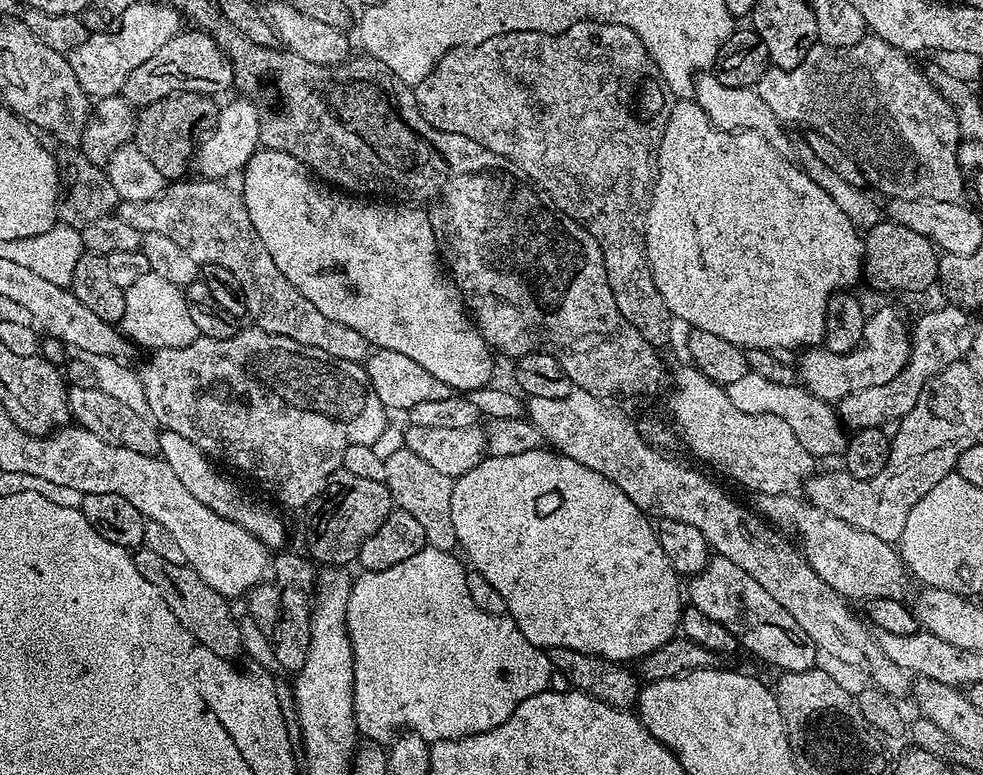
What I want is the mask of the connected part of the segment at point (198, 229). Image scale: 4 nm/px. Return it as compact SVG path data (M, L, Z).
M181 178L169 183L159 196L150 198L146 202L123 201L118 208L118 215L122 218L122 222L134 226L134 230L142 234L146 232L166 234L166 238L178 242L182 250L188 251L190 258L194 258L197 265L217 264L225 270L230 270L230 274L238 278L238 286L242 286L242 294L246 298L248 307L247 315L252 316L251 323L255 327L266 330L270 334L282 334L282 338L294 338L294 342L314 346L318 350L323 350L325 354L334 354L334 358L363 361L370 352L368 340L362 338L358 330L350 330L350 326L342 326L342 322L334 322L326 318L326 314L322 314L322 310L318 310L318 306L314 306L314 302L310 302L310 298L306 298L306 294L302 294L302 290L298 290L294 282L290 282L290 278L286 278L286 274L278 270L274 258L270 258L270 250L266 250L262 238L258 238L258 230L254 230L254 222L250 222L250 214L244 205L243 195L230 191L219 180L188 179Z

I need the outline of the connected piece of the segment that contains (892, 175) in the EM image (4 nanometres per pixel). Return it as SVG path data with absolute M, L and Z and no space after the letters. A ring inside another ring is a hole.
M866 35L849 48L831 48L817 43L796 68L770 66L754 87L785 125L805 124L805 129L822 134L834 146L842 146L863 170L864 180L872 183L881 197L892 200L933 200L960 202L966 196L966 181L958 166L961 142L956 112L907 52L890 46L882 38Z

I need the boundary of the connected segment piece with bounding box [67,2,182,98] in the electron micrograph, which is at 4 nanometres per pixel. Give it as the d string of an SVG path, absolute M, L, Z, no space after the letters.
M134 2L118 18L117 26L113 32L93 31L78 46L78 50L67 53L70 62L70 70L74 70L74 78L82 86L84 93L89 98L99 98L101 96L114 96L124 91L126 78L130 78L130 73L137 67L142 66L142 62L147 62L170 38L179 36L182 31L182 13L180 9L173 8L171 3L164 4L140 4Z

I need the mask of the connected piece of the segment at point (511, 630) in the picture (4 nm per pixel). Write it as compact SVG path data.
M424 547L419 550L418 554L411 555L404 562L399 562L396 566L390 566L386 570L374 570L373 572L361 571L357 580L351 581L348 590L348 605L346 606L346 622L348 623L348 637L352 643L352 653L354 654L354 690L352 697L354 698L354 718L356 719L356 731L365 741L381 746L388 746L401 730L416 732L422 739L429 742L437 740L457 740L458 738L466 738L470 734L478 734L477 728L442 728L442 724L432 724L432 670L466 670L466 646L514 646L514 702L526 702L526 698L534 698L534 694L549 691L548 684L554 677L554 669L552 663L548 661L548 653L545 649L536 648L526 638L526 634L522 634L522 630L518 630L518 626L512 621L512 617L505 614L495 616L494 614L486 614L486 610L478 610L478 606L474 606L474 598L470 598L470 590L466 586L466 578L468 572L465 565L460 565L461 557L447 552L446 550L438 550L437 548Z

